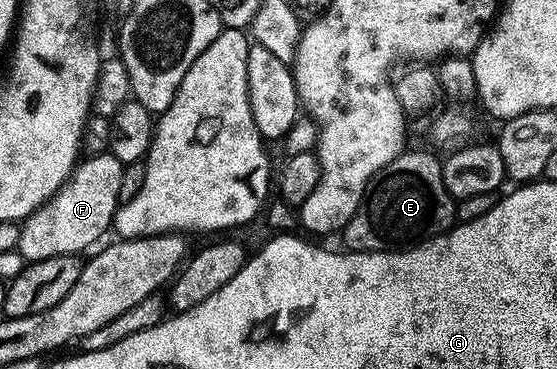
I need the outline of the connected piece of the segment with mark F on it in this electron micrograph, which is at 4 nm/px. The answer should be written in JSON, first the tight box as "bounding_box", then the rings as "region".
{"bounding_box":[16,153,122,263],"region":[[[108,153],[82,158],[70,171],[65,183],[46,200],[42,207],[32,211],[20,224],[21,232],[17,238],[16,250],[21,251],[25,261],[38,263],[60,255],[77,255],[82,253],[81,251],[87,250],[92,243],[100,244],[102,242],[102,240],[100,241],[101,234],[112,228],[113,219],[117,216],[117,208],[120,204],[119,185],[122,166],[114,155]]]}

